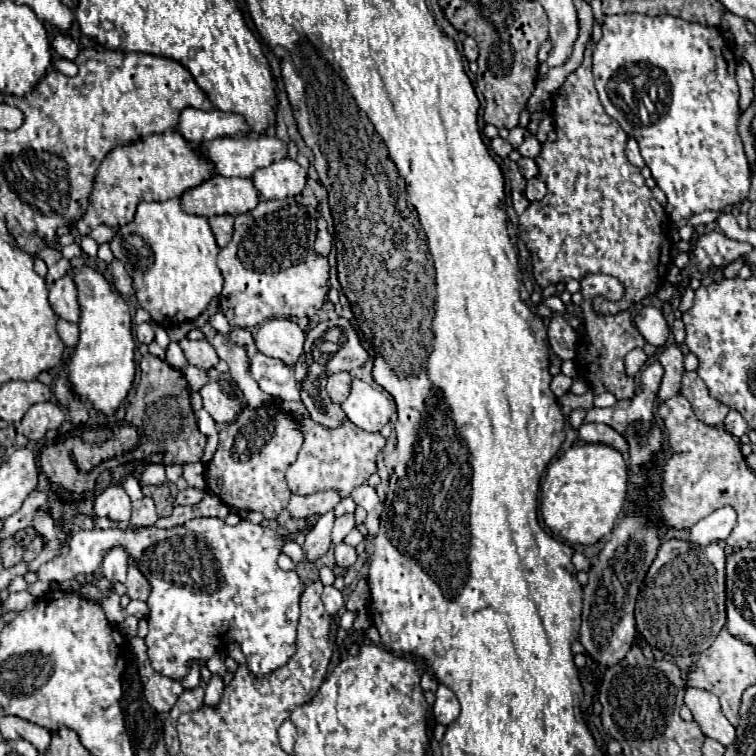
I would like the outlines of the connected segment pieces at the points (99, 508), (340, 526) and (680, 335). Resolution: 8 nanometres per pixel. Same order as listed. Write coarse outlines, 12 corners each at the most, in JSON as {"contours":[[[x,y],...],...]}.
{"contours":[[[121,486],[95,500],[95,514],[115,522],[131,518],[131,500]],[[345,514],[335,520],[333,544],[355,528],[353,514]],[[681,318],[673,322],[675,342],[681,346],[683,354],[687,354],[685,346],[685,328]]]}

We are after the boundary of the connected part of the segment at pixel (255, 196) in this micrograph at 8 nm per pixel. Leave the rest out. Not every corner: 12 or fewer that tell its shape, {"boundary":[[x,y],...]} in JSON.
{"boundary":[[211,176],[181,194],[195,216],[243,214],[259,204],[251,178]]}

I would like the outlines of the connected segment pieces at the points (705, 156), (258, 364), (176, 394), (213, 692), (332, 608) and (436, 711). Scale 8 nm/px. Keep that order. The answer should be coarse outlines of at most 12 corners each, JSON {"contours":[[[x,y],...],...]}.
{"contours":[[[603,18],[593,80],[671,220],[747,198],[735,54]],[[257,352],[251,376],[281,400],[301,400],[293,368]],[[145,354],[121,464],[195,464],[205,436],[181,370]],[[211,676],[205,706],[215,708],[223,696],[223,678]],[[323,590],[323,604],[331,616],[345,606],[341,590]],[[447,686],[435,692],[433,716],[447,726],[459,716],[459,702]]]}

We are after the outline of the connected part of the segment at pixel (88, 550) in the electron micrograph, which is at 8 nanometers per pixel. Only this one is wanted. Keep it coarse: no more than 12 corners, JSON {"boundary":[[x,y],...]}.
{"boundary":[[269,526],[79,530],[43,582],[125,548],[145,644],[183,680],[237,642],[263,678],[295,654],[301,582]]}

